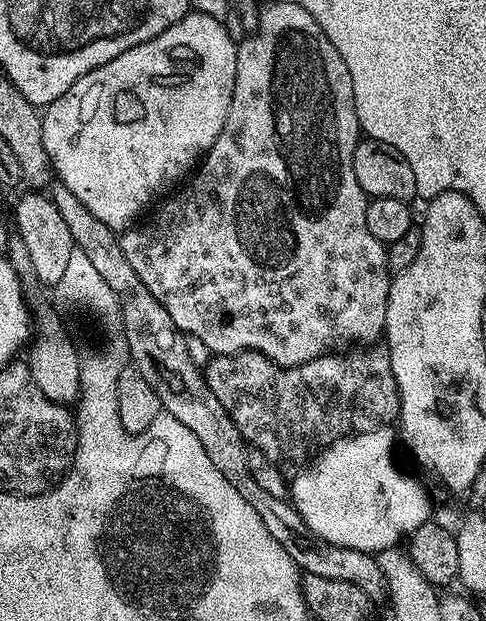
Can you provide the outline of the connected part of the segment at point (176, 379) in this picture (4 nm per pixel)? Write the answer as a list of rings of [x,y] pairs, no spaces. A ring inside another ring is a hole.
[[[57,185],[55,190],[54,201],[58,212],[62,212],[62,220],[66,220],[70,228],[73,247],[86,252],[93,268],[102,275],[106,284],[110,284],[110,292],[114,292],[118,300],[119,329],[124,336],[124,345],[128,347],[128,358],[131,365],[136,366],[142,376],[146,376],[150,388],[158,392],[163,413],[174,416],[174,420],[186,424],[186,428],[198,436],[202,448],[206,448],[206,456],[210,456],[210,464],[214,464],[214,468],[218,468],[218,472],[222,472],[222,476],[226,476],[226,480],[230,480],[232,487],[242,495],[242,500],[246,500],[246,504],[258,512],[262,524],[266,524],[266,532],[270,532],[270,536],[274,536],[274,540],[286,548],[286,556],[294,560],[301,572],[322,576],[326,580],[346,580],[346,584],[354,584],[358,592],[366,595],[369,603],[384,602],[389,597],[388,586],[377,555],[358,552],[358,548],[342,548],[322,540],[310,532],[310,528],[306,528],[302,516],[291,501],[270,496],[270,492],[252,478],[244,463],[244,437],[238,432],[226,408],[218,404],[218,396],[210,392],[201,367],[196,367],[188,351],[189,339],[174,324],[174,320],[170,320],[170,312],[166,312],[166,308],[162,308],[154,296],[150,296],[150,288],[138,280],[134,268],[130,268],[126,256],[122,256],[122,244],[117,231],[99,222],[94,212],[90,212],[90,208],[86,208],[86,204],[82,204],[82,200],[78,200],[78,196],[71,194],[66,187]]]

